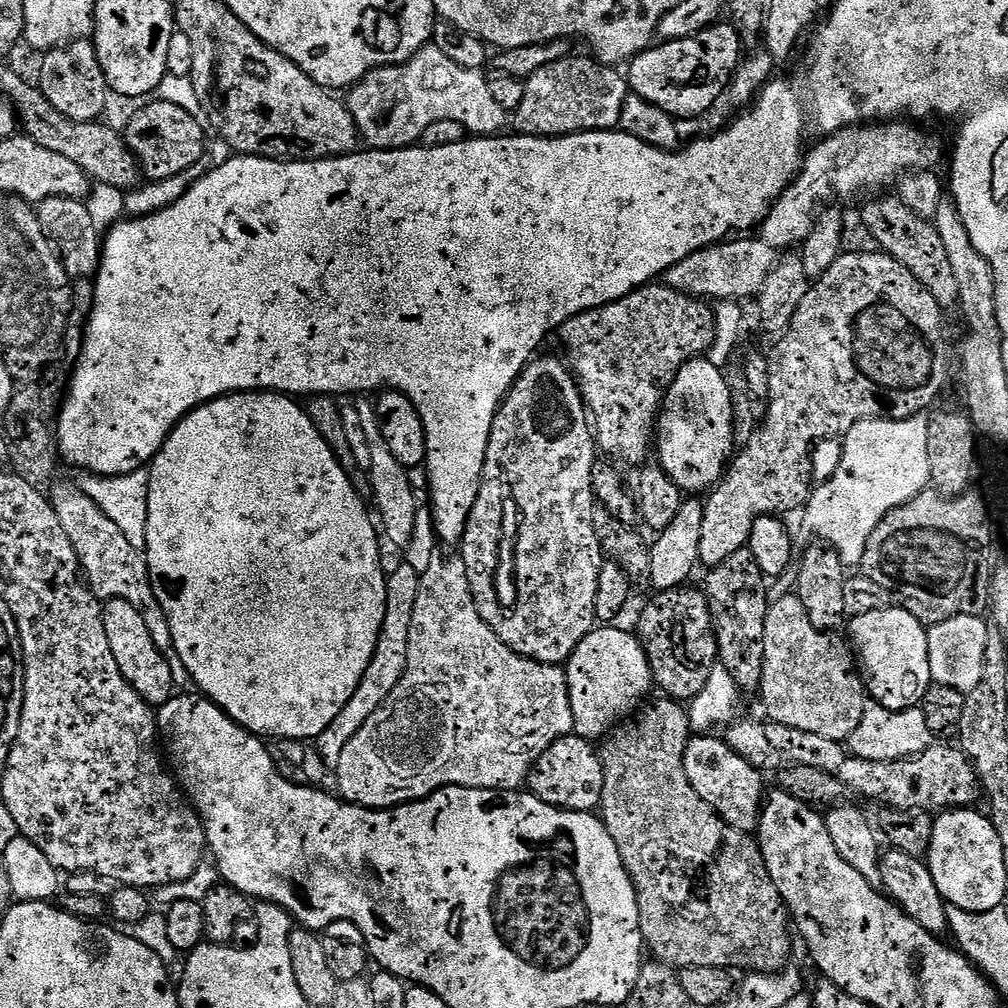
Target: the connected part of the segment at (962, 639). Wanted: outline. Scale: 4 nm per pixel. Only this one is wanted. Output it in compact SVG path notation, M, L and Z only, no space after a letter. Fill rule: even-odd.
M971 611L945 615L933 628L927 629L928 657L930 658L930 674L935 683L953 687L954 690L967 694L974 690L983 680L983 664L986 662L986 648L990 641L987 619L979 620L971 616Z

